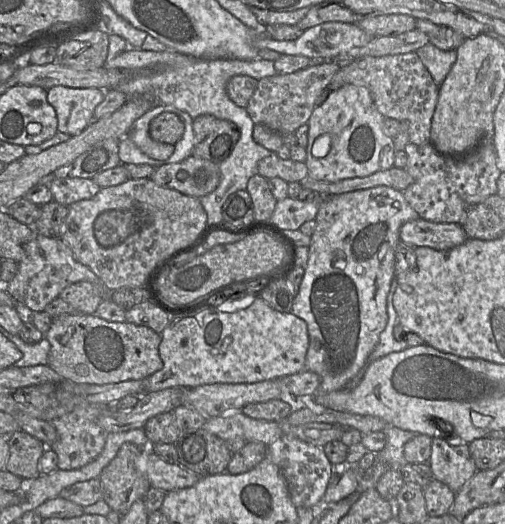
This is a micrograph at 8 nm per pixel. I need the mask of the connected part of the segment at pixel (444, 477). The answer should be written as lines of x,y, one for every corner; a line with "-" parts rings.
443,437
432,438
428,464
433,479
446,484
457,493
477,472
468,444
448,442

